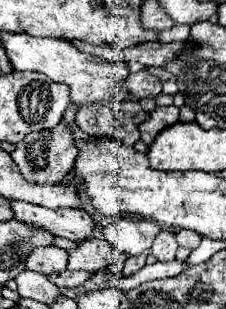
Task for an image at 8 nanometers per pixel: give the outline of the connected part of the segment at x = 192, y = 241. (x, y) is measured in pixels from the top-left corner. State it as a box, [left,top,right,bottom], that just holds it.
[175,230,201,248]

